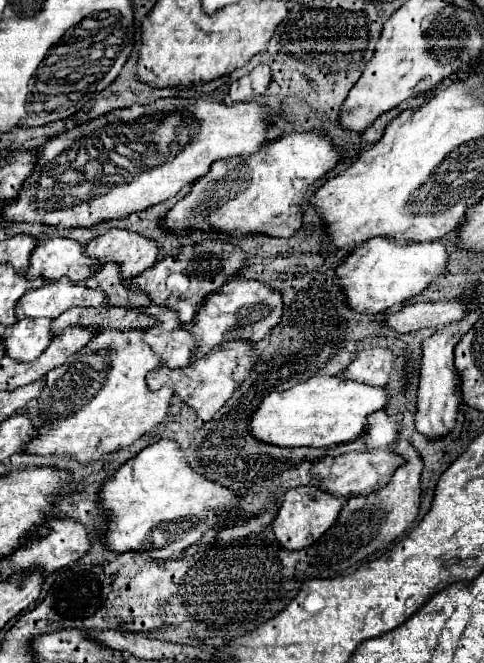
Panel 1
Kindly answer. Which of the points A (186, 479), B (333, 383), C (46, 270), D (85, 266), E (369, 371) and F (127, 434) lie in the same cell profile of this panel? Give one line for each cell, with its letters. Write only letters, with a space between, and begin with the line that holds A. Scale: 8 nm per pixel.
A
B
C D
E
F

